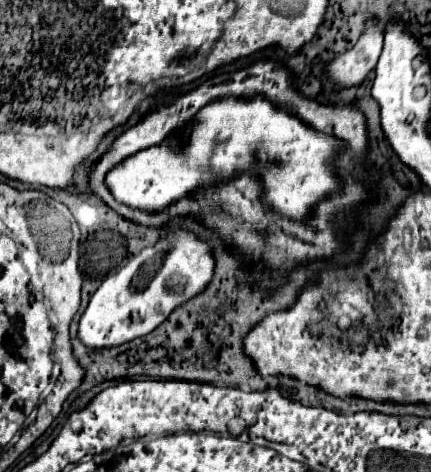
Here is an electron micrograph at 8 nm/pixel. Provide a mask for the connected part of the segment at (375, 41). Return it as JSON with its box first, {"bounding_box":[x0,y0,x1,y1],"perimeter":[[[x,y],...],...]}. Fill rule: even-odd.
{"bounding_box":[328,21,382,87],"perimeter":[[[368,21],[358,43],[348,53],[336,57],[330,63],[328,73],[336,83],[344,87],[358,85],[376,67],[380,51],[382,51],[380,25],[376,25],[376,21]]]}

